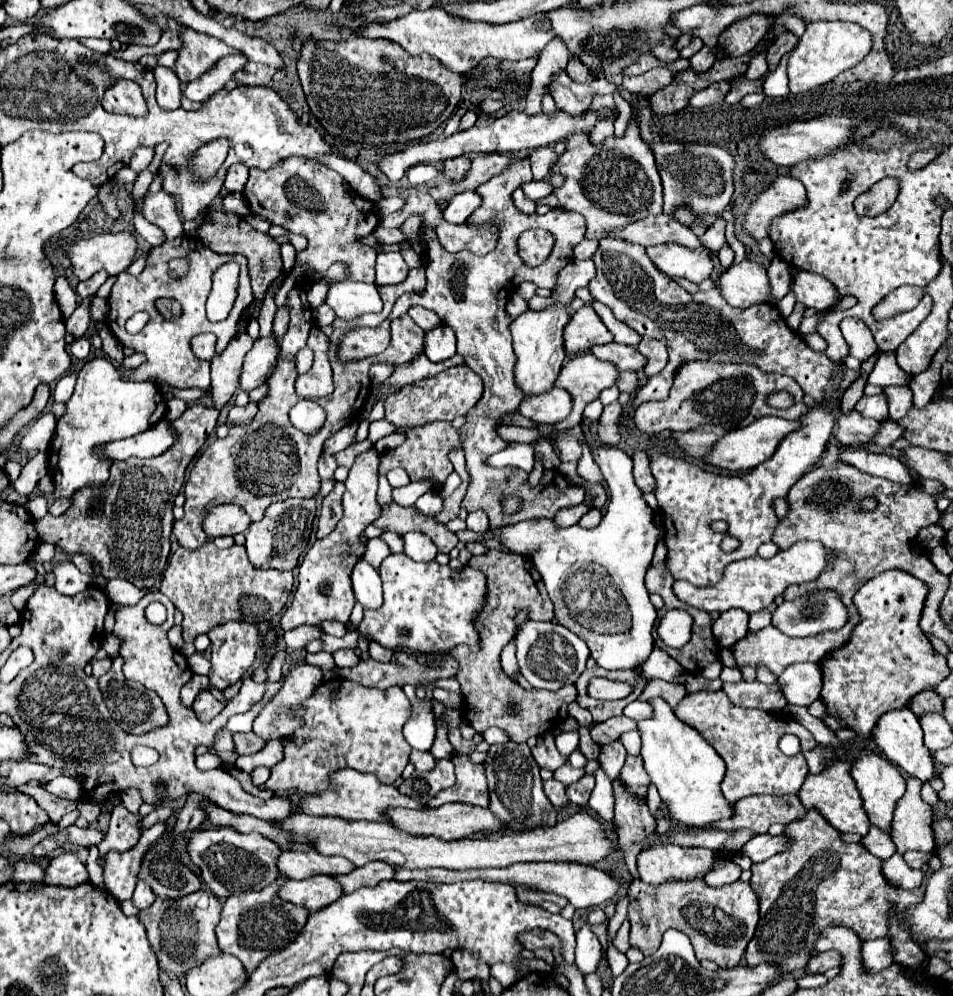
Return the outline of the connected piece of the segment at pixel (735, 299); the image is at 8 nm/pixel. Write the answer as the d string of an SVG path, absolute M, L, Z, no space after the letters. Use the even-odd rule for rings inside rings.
M743 259L731 265L719 279L717 285L733 307L751 307L757 303L771 301L771 285L767 269L759 263Z

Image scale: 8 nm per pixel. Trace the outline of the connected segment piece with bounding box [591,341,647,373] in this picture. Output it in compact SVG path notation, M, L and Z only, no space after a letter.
M615 341L607 343L607 345L593 347L591 353L599 355L599 359L603 359L603 361L609 361L609 363L621 367L621 371L635 371L635 373L639 373L647 365L647 359L635 347L621 345L621 343L615 343Z

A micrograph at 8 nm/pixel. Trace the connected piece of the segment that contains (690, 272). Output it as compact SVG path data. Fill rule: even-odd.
M669 243L647 247L647 257L655 267L673 279L687 279L691 283L705 281L713 271L713 261L701 251L689 251L687 247Z

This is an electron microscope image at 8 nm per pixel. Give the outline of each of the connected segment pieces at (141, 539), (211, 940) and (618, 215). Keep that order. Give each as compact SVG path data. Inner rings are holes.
M247 333L235 335L233 343L211 360L211 405L189 405L187 411L171 425L173 431L177 431L177 441L159 457L133 457L113 463L109 479L99 487L83 487L75 491L71 507L63 515L53 517L47 513L43 519L35 521L43 539L47 543L55 543L69 555L81 553L89 557L99 565L101 575L107 579L121 577L139 589L153 587L161 579L161 571L169 557L171 531L175 523L173 503L185 483L185 469L209 439L221 409L237 391L237 371L251 347L253 339Z
M205 889L179 899L157 897L155 903L139 913L139 921L147 929L147 939L157 955L159 969L173 979L183 979L193 967L199 967L205 959L221 955L217 945L215 927L221 919L221 901Z
M635 117L623 139L609 137L593 145L587 135L573 135L573 139L567 141L567 151L559 155L559 163L551 171L563 173L567 179L561 189L555 189L539 203L581 213L587 221L587 239L603 239L609 231L627 227L647 215L663 213L661 179L649 145L639 137Z

